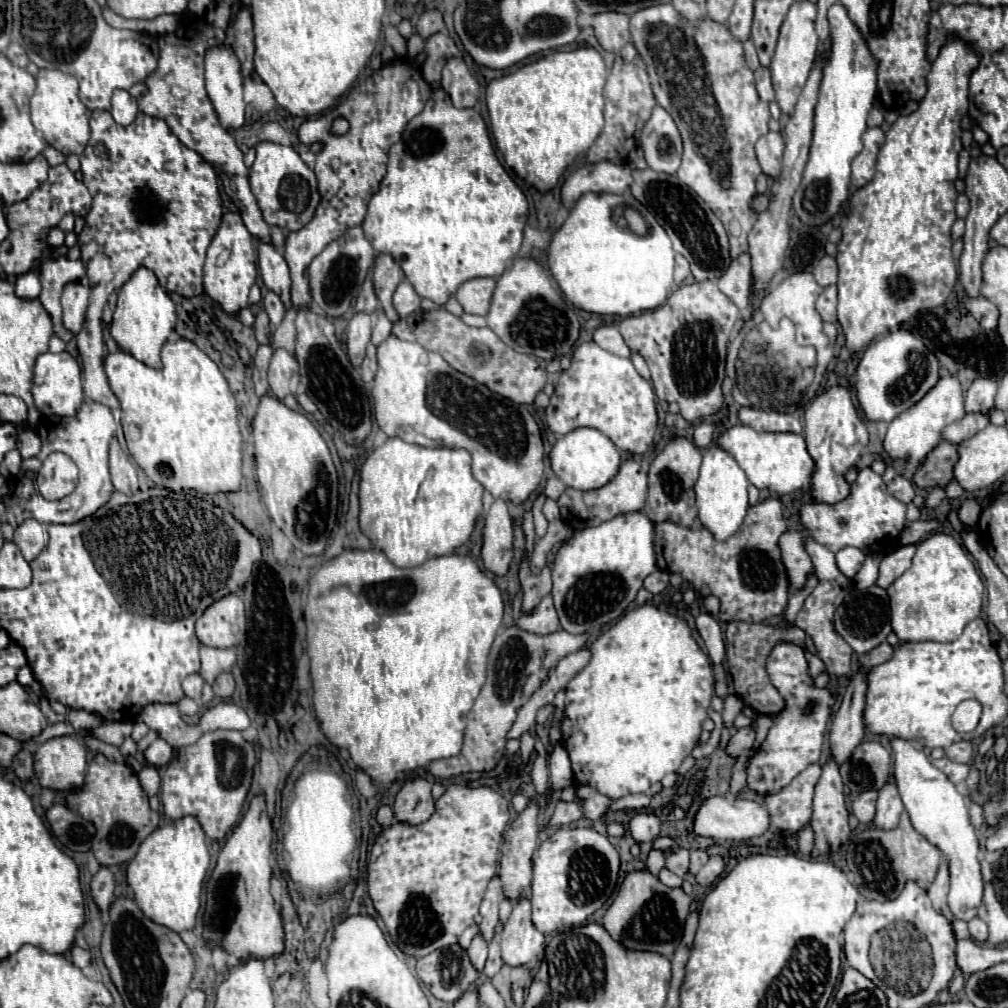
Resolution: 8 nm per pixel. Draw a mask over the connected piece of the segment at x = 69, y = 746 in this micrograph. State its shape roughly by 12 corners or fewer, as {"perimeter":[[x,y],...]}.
{"perimeter":[[54,737],[34,755],[42,787],[84,783],[86,747]]}

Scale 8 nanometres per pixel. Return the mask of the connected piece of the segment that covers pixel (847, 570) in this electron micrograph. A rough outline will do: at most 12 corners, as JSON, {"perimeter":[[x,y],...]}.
{"perimeter":[[856,547],[836,553],[838,569],[850,579],[860,571],[866,555]]}

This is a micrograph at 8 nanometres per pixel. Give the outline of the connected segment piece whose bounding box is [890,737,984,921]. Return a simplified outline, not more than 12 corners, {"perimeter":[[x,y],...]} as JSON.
{"perimeter":[[912,741],[894,781],[914,829],[950,863],[948,907],[976,917],[984,887],[968,803]]}

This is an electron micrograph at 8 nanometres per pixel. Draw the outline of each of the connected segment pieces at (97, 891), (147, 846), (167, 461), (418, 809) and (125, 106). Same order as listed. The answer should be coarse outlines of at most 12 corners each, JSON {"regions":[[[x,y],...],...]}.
{"regions":[[[108,867],[92,877],[92,899],[100,913],[114,903],[114,877]],[[194,817],[150,833],[127,867],[142,913],[196,927],[210,865]],[[192,341],[104,361],[128,451],[172,491],[236,491],[238,409]],[[406,781],[394,817],[420,825],[434,813],[432,785]],[[114,91],[112,117],[130,125],[138,113],[128,91]]]}

